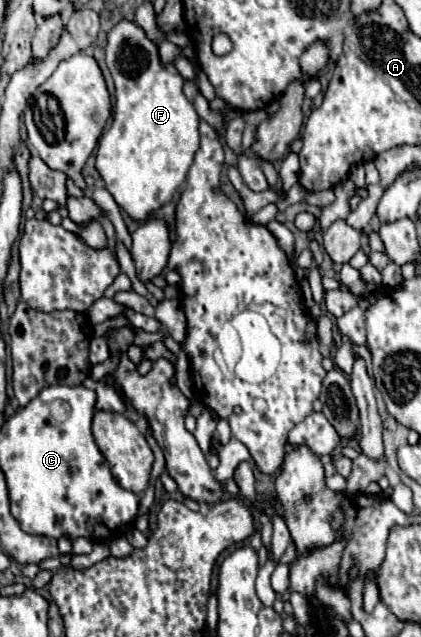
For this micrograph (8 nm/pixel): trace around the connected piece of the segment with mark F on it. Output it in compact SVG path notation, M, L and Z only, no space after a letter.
M131 21L117 23L107 41L107 67L115 81L115 113L109 131L103 133L97 147L95 169L105 181L105 189L113 195L117 205L135 221L145 221L159 207L169 203L185 181L187 171L193 163L193 155L199 149L199 115L191 101L183 95L185 79L179 75L175 65L161 65L157 45L145 37L143 29Z

